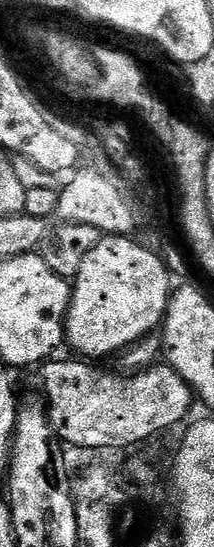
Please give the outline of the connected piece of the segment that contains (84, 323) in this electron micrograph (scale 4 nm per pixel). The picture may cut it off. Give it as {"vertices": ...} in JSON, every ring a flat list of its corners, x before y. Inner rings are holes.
{"vertices":[[127,235,104,236,103,241,97,243,97,247,89,251,89,255,85,255,85,263,81,263,73,279,65,326,66,344,71,344,79,352,76,354,80,358,95,359,91,357,107,357,110,353,122,354,124,350,154,334,162,326,163,317,167,314,167,301,173,292,171,277,163,266,163,260,162,256,145,250]]}

